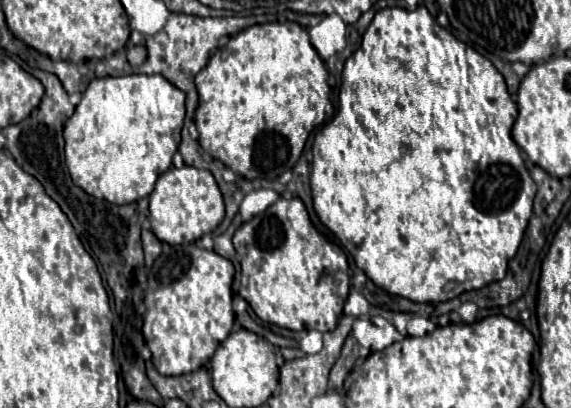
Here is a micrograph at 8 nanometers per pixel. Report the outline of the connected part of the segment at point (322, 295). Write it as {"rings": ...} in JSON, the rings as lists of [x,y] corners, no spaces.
{"rings":[[[280,197],[262,215],[244,223],[234,235],[234,247],[242,257],[240,295],[262,321],[292,331],[318,329],[322,333],[338,325],[350,291],[348,261],[344,251],[312,225],[298,197]]]}

